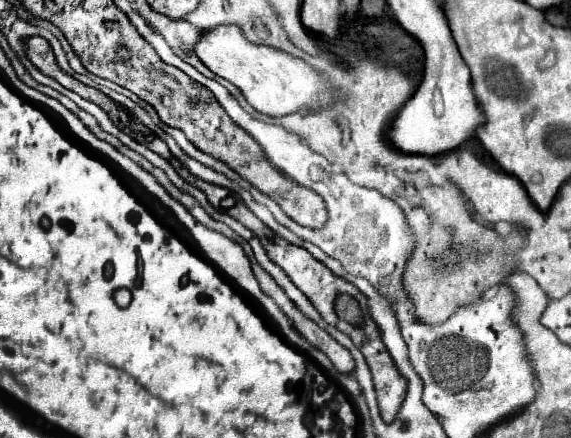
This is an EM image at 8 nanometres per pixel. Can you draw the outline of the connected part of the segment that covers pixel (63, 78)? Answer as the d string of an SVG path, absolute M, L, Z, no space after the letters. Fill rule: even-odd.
M32 37L30 43L28 43L28 49L26 49L26 55L28 55L28 59L30 59L44 75L56 79L56 81L58 81L60 85L64 85L66 89L78 93L78 87L86 87L86 85L82 85L80 81L76 81L74 77L66 75L66 73L58 67L58 63L56 63L56 59L54 59L54 53L52 53L52 47L50 47L50 43L48 43L46 39L42 39L42 37Z

